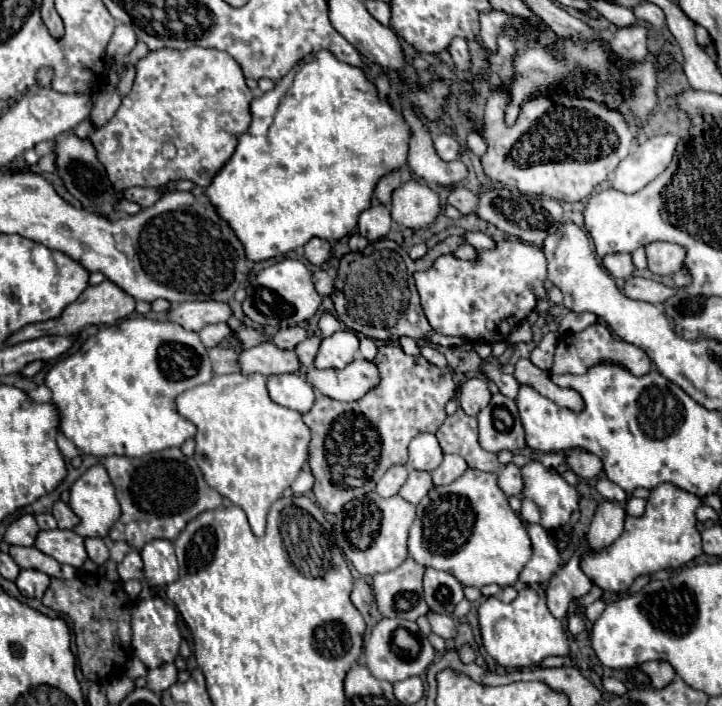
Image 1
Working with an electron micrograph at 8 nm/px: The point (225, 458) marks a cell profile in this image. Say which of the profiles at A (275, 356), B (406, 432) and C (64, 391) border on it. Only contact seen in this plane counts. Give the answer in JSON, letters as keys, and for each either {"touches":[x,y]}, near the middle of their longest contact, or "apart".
{"A":{"touches":[255,373]},"B":{"touches":[310,438]},"C":{"touches":[183,415]}}

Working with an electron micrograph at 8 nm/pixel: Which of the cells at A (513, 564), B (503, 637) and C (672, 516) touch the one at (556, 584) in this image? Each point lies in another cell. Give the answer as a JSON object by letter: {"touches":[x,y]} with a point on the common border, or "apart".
{"A":"apart","B":{"touches":[549,609]},"C":{"touches":[585,573]}}

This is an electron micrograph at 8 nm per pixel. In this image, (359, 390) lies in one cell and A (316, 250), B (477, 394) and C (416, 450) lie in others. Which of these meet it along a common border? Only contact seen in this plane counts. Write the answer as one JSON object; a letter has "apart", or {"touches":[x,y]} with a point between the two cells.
{"A":"apart","B":"apart","C":"apart"}

